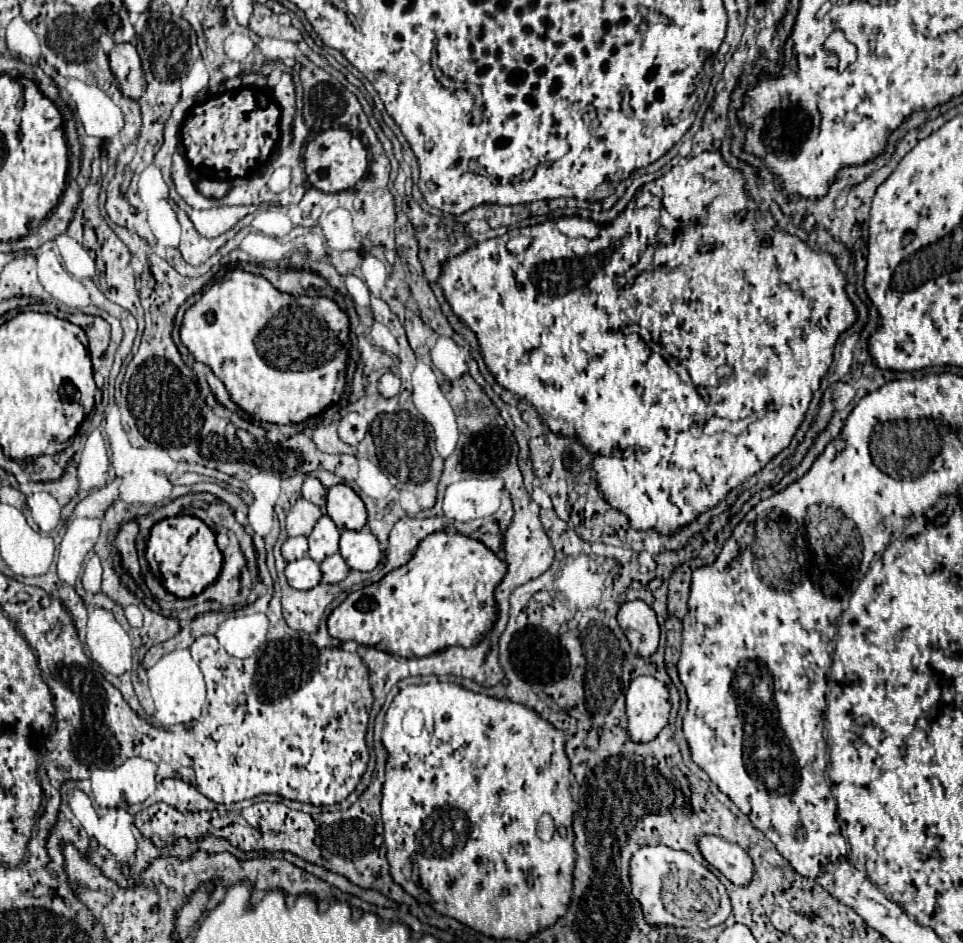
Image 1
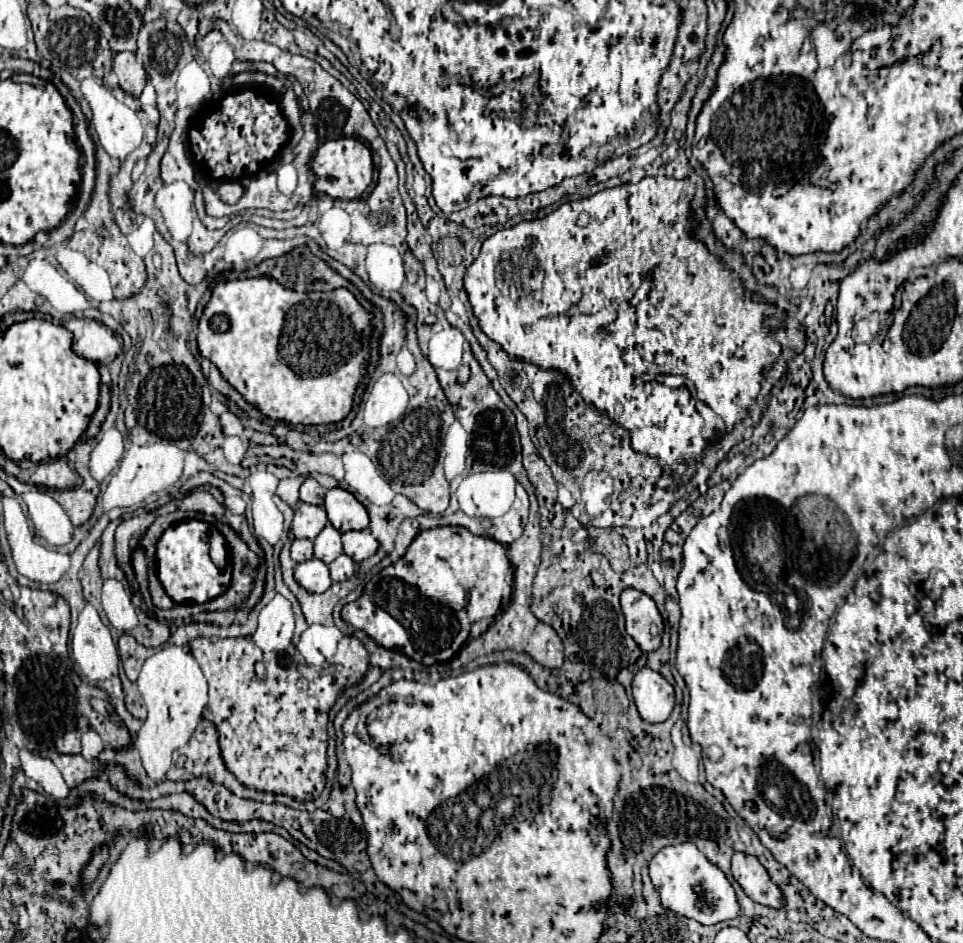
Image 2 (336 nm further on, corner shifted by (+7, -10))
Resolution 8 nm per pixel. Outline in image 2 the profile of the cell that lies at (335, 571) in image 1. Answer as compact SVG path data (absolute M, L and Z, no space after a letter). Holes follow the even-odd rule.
M341 554L339 558L335 558L335 560L329 564L333 582L345 582L345 580L349 580L349 578L355 574L355 568L357 568L357 564L355 564L347 554Z

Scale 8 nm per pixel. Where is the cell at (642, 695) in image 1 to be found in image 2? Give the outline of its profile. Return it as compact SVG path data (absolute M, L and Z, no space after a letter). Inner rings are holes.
M641 668L633 678L633 698L645 722L665 722L675 704L673 686L655 670Z

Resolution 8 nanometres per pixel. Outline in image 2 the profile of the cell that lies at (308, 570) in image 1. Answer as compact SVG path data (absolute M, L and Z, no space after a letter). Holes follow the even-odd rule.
M317 558L301 562L295 570L295 578L307 592L313 592L313 594L321 594L333 584L329 576L329 566Z

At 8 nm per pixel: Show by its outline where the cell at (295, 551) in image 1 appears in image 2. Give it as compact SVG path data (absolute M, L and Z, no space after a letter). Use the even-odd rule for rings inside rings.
M295 538L291 544L291 558L295 562L305 562L313 558L313 542L311 540L299 540Z

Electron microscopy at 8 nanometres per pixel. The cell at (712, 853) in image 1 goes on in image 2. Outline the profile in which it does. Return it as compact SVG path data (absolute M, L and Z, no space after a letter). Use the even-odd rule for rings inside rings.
M735 852L733 862L731 862L731 872L733 872L735 880L741 884L743 892L751 900L755 900L763 906L769 906L769 908L783 908L783 904L785 904L783 892L769 878L765 866L755 856Z

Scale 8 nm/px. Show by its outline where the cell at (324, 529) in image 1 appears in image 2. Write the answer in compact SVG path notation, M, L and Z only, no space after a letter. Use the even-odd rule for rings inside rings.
M327 524L315 538L315 558L323 560L325 564L331 564L339 554L343 554L341 532L331 524Z

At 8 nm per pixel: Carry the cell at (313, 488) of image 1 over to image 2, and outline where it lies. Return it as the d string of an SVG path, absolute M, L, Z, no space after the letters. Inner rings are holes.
M307 478L301 486L301 500L303 502L309 502L309 504L315 504L315 506L323 506L323 498L327 494L327 488L319 486L319 482L315 478Z

